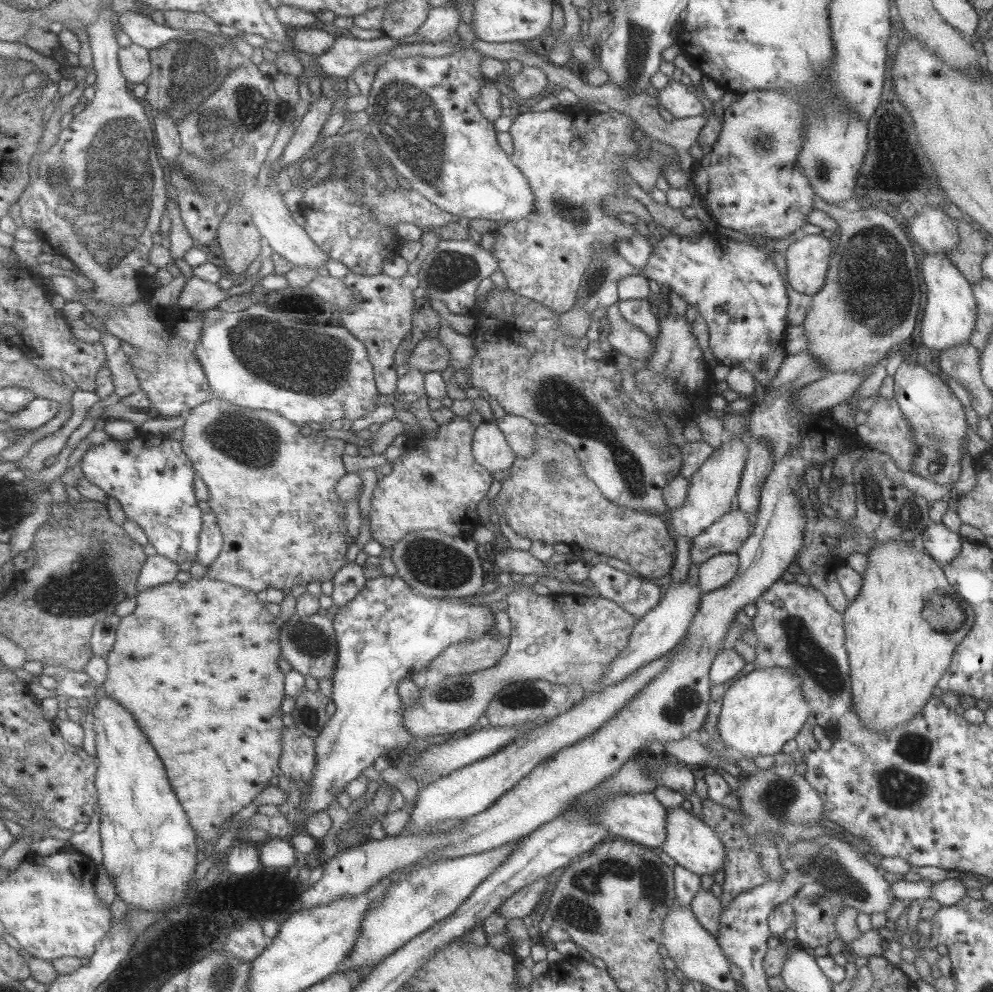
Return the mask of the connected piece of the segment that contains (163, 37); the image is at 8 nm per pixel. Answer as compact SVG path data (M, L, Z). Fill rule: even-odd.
M125 11L119 14L116 23L133 43L143 46L151 52L186 34L186 30L163 26L163 24L155 22L152 17L143 16L136 11Z

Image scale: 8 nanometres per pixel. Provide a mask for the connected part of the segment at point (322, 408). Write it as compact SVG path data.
M259 303L251 305L247 310L235 313L225 312L219 309L219 306L215 306L215 309L203 312L202 333L199 342L195 345L195 350L212 386L213 397L232 402L237 406L278 412L281 416L292 420L296 425L306 430L307 425L305 424L309 421L321 423L323 426L332 420L339 420L339 418L347 418L355 422L358 418L365 418L365 416L369 415L370 412L373 412L380 405L380 390L376 383L374 364L371 362L370 352L366 344L359 340L359 337L356 337L345 326L305 324L305 322L287 318L283 314L271 312L265 304Z

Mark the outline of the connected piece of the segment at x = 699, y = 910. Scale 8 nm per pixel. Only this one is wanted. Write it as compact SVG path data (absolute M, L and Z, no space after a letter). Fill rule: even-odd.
M700 888L697 894L694 894L689 907L697 922L715 937L719 930L720 914L722 913L720 899L713 896L711 891Z

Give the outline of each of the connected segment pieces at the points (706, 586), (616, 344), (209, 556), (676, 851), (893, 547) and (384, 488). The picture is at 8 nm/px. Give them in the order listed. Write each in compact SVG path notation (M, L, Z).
M723 553L704 560L698 568L698 585L703 593L711 592L727 584L738 569L738 556Z
M616 304L609 305L606 312L602 322L609 323L606 340L613 348L613 353L624 354L638 365L641 361L645 362L652 351L650 336L621 318Z
M210 510L204 514L203 530L200 535L200 551L198 554L199 563L209 568L212 562L218 559L224 547L224 534L219 526L215 511Z
M681 807L677 809L665 809L666 811L666 839L660 849L672 858L677 865L693 874L703 876L703 874L714 875L717 870L724 870L725 847L722 840L709 828L701 819L691 812L686 812Z
M907 540L872 545L860 591L842 612L843 643L851 677L851 705L865 729L885 733L905 725L925 707L933 688L947 671L955 647L967 636L974 616L972 608L946 581L942 568L923 548L914 551L913 543Z
M455 418L447 424L442 424L439 426L439 433L434 439L415 438L413 444L407 448L407 452L401 456L401 458L395 459L393 461L393 468L391 473L385 475L379 482L375 489L373 490L373 495L371 497L371 511L369 512L369 518L371 519L370 526L372 527L373 536L384 546L384 553L387 554L389 550L393 550L396 544L399 544L410 532L417 532L422 530L438 530L443 534L448 534L449 536L457 536L461 538L471 539L471 534L475 528L479 528L481 524L479 520L479 514L477 514L477 504L481 500L485 499L487 492L491 490L491 484L493 484L492 472L483 467L476 460L474 456L474 435L470 431L469 422L466 418Z

